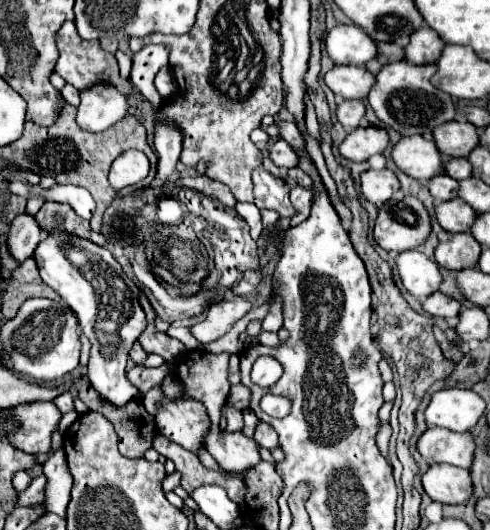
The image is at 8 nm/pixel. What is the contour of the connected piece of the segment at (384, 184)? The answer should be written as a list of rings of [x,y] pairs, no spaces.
[[[382,169],[382,171],[364,171],[360,175],[360,193],[366,201],[374,203],[374,205],[382,205],[386,203],[394,191],[400,189],[400,183],[396,179],[396,175],[390,169]]]

